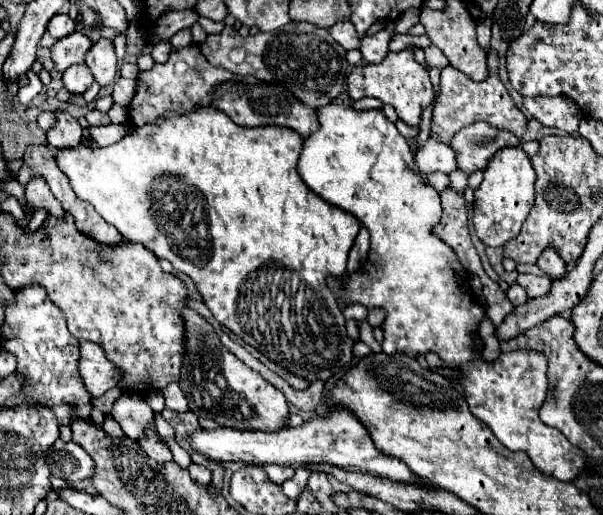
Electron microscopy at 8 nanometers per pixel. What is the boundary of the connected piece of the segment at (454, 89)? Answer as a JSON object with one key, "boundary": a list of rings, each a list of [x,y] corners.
{"boundary":[[[494,49],[488,51],[486,63],[488,63],[488,77],[480,83],[476,83],[474,79],[468,79],[468,75],[464,75],[462,71],[456,71],[450,65],[442,69],[440,95],[438,95],[436,105],[432,109],[432,125],[430,125],[430,133],[436,135],[436,139],[440,139],[440,143],[450,143],[450,139],[452,139],[452,135],[456,135],[456,131],[460,131],[462,127],[476,123],[476,121],[486,121],[488,125],[508,131],[508,133],[514,133],[516,137],[524,135],[528,119],[514,105],[504,83],[500,81],[500,75],[498,75],[500,63],[498,63],[498,53]]]}

